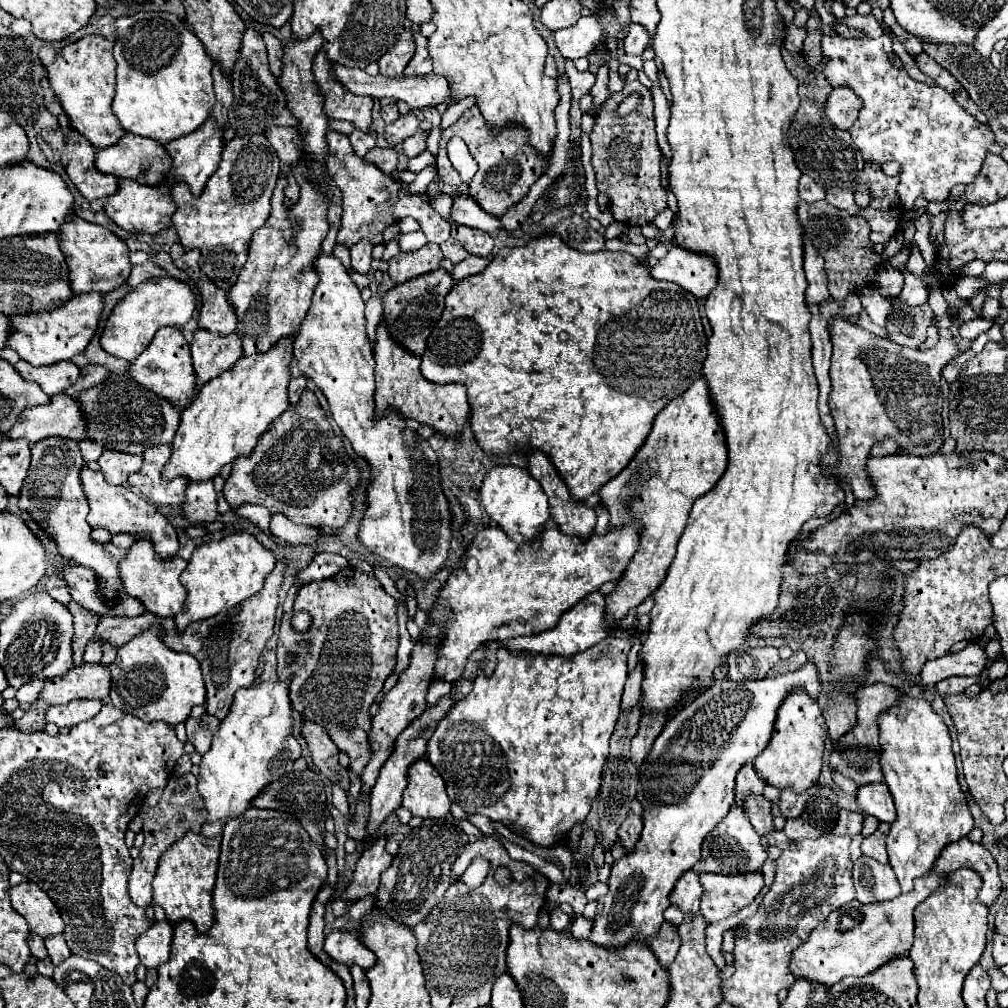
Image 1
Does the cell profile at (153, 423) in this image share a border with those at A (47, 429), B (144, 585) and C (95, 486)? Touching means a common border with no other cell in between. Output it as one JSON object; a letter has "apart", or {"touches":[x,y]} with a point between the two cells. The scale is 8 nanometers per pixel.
{"A":{"touches":[82,415]},"B":"apart","C":"apart"}

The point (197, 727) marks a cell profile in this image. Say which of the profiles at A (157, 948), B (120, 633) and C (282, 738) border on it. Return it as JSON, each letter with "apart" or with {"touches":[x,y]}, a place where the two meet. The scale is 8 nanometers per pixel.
{"A":"apart","B":{"touches":[213,716]},"C":{"touches":[212,738]}}

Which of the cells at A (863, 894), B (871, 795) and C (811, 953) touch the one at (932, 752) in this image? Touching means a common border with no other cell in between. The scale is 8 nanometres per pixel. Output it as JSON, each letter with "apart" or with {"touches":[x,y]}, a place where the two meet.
{"A":{"touches":[896,876]},"B":{"touches":[892,800]},"C":{"touches":[913,882]}}

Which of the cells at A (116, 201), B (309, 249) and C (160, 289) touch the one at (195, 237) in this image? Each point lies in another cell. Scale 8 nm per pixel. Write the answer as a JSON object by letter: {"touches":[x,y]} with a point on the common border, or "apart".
{"A":{"touches":[174,204]},"B":{"touches":[254,232]},"C":"apart"}

